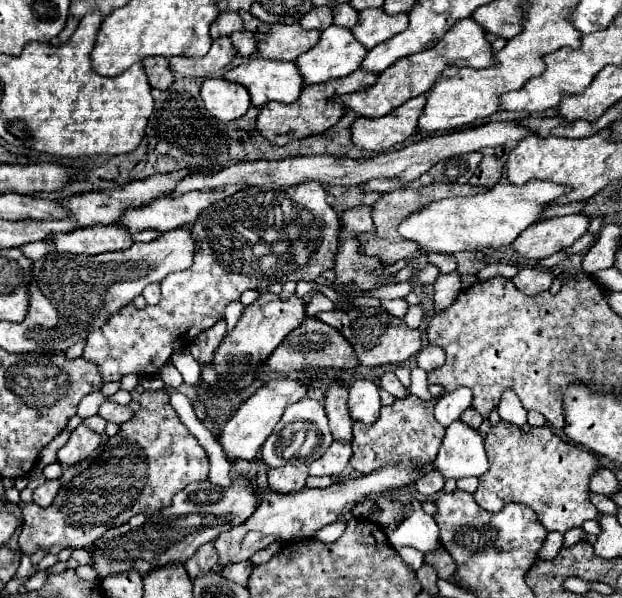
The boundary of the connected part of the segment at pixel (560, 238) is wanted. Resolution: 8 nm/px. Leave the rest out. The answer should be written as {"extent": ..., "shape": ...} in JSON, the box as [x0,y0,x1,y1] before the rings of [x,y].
{"extent":[512,213,590,259],"shape":[[[582,213],[546,219],[534,223],[532,227],[528,227],[528,231],[522,231],[520,239],[516,239],[512,247],[520,257],[544,259],[580,239],[586,233],[588,223],[590,219]]]}

